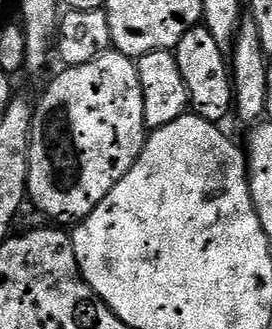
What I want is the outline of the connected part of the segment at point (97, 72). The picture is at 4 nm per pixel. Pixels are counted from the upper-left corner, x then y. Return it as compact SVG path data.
M112 48L107 50L101 56L97 56L97 60L93 60L89 64L81 64L80 66L69 66L60 69L60 74L52 80L47 86L47 91L43 94L39 106L34 107L34 121L31 124L31 151L29 152L29 172L27 173L27 198L40 210L43 214L48 214L52 218L52 223L67 224L63 222L71 222L70 224L78 224L83 219L90 216L93 208L97 208L97 204L101 204L101 200L105 200L105 196L109 196L109 192L113 192L113 188L125 176L125 172L129 172L129 168L133 168L133 164L137 160L137 156L143 151L143 145L147 143L148 129L145 124L145 100L141 96L141 80L139 79L138 65L132 59L126 58L120 54L118 50Z

